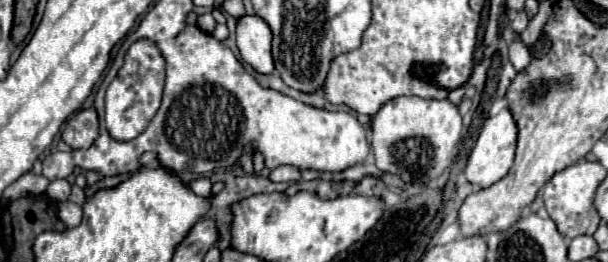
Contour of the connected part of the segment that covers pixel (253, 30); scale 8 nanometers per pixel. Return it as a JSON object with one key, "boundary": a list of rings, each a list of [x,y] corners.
{"boundary":[[[241,16],[237,20],[237,46],[243,60],[257,72],[273,72],[271,28],[261,16]]]}

